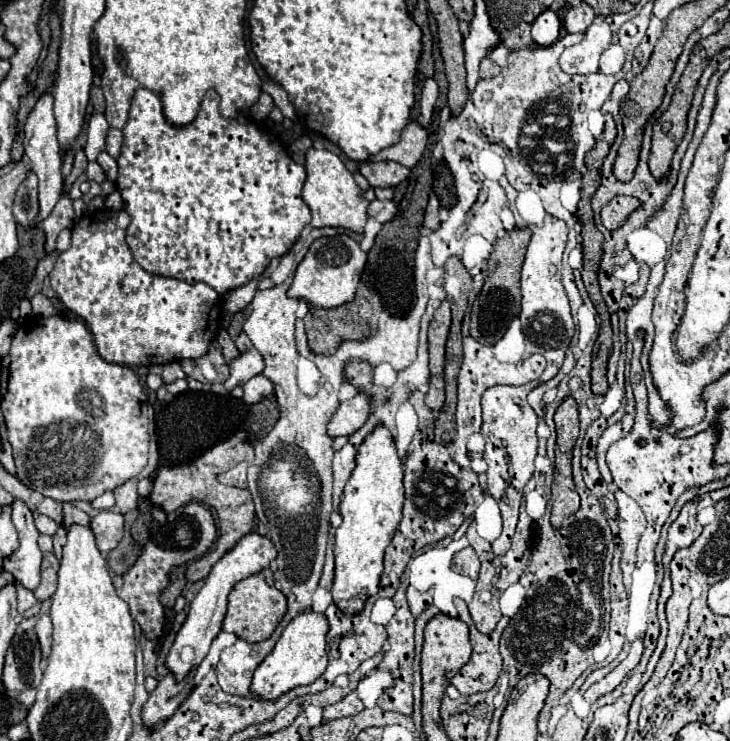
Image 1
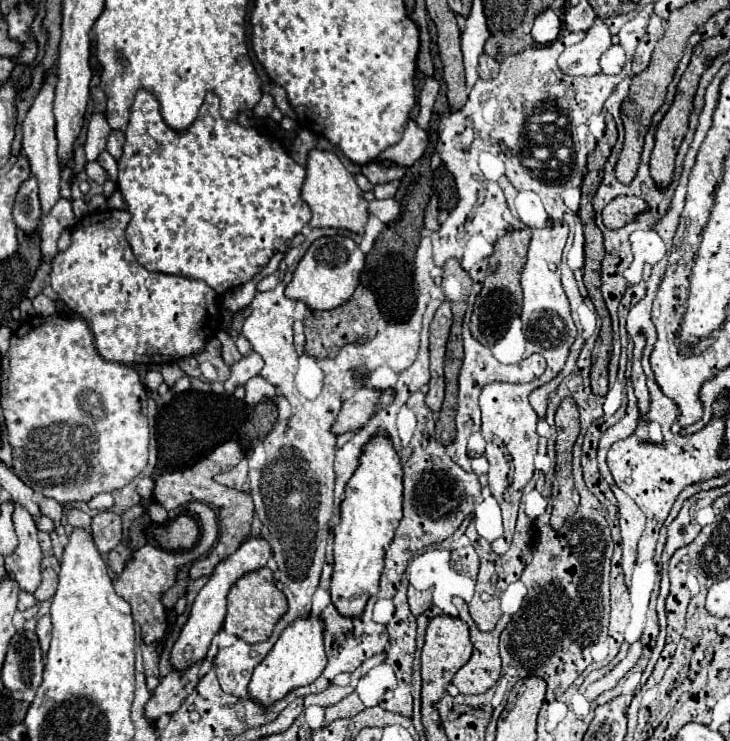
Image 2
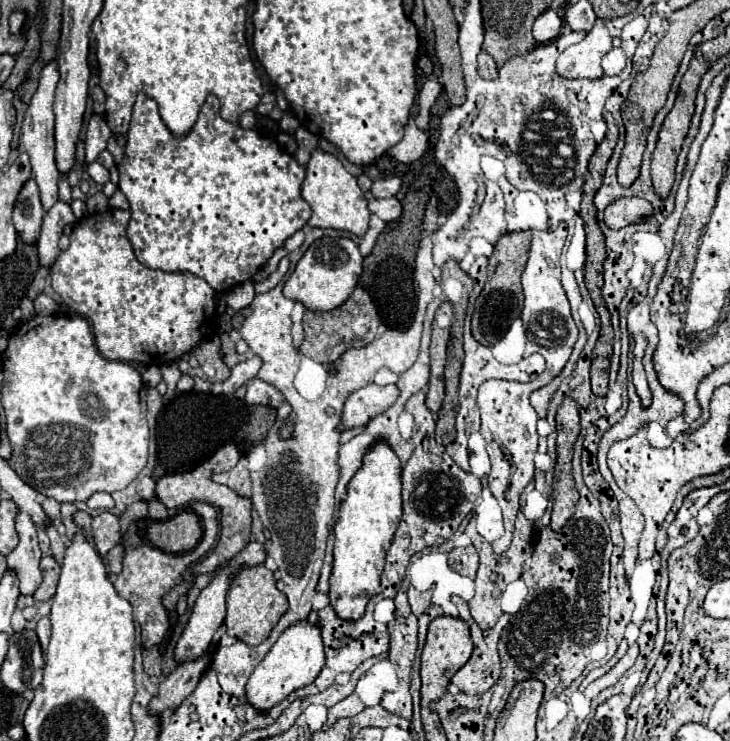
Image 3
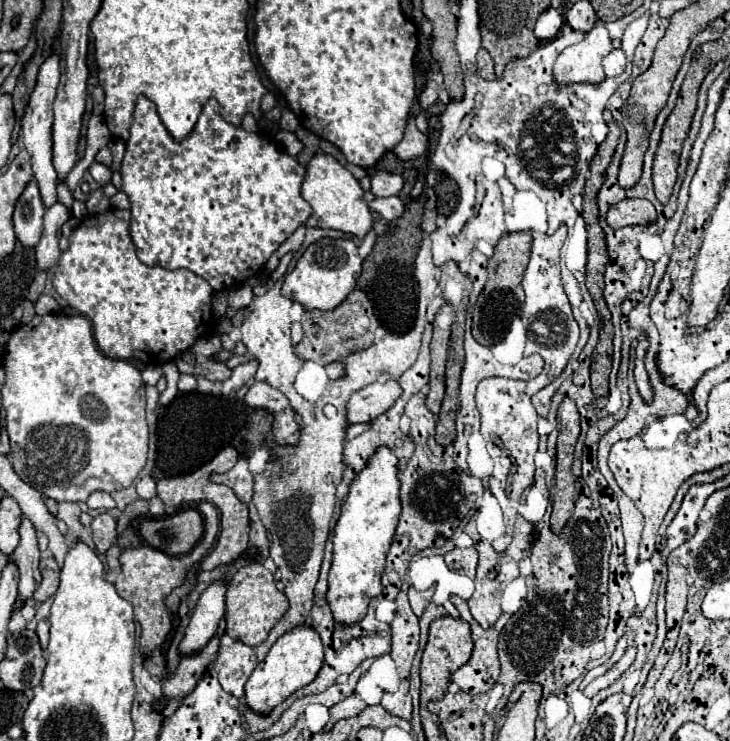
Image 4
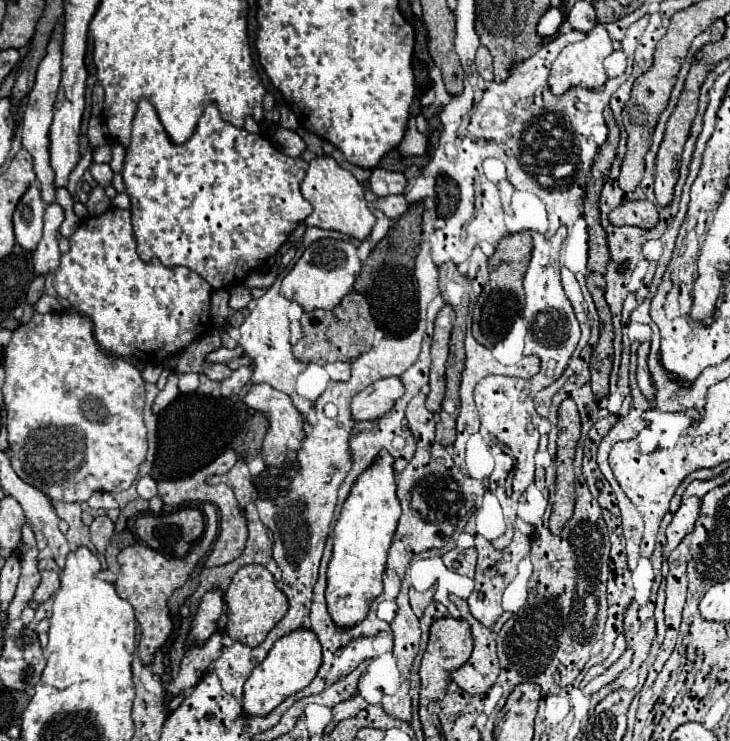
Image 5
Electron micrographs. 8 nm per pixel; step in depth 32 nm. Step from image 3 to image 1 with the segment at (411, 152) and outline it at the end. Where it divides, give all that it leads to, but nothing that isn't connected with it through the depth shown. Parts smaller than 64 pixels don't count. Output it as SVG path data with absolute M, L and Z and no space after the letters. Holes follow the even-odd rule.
M408 122L408 126L402 130L400 142L390 146L388 150L378 152L370 160L380 162L380 160L394 160L406 168L414 168L418 160L422 158L422 152L426 148L426 130L418 122Z

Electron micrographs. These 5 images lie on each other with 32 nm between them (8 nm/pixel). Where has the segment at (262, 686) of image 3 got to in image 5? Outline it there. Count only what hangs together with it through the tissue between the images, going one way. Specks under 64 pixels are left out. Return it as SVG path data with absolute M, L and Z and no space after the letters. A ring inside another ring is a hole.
M298 628L298 630L282 636L272 646L272 650L264 658L264 662L258 668L254 668L254 672L246 680L244 702L242 702L244 710L252 716L270 714L288 696L306 688L314 680L320 664L322 664L322 646L320 646L318 636L310 628Z

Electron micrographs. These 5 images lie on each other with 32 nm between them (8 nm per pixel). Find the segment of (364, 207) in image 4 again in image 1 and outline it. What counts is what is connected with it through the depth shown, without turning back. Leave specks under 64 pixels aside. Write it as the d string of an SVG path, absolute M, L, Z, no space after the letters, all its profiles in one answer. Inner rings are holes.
M310 148L306 152L306 184L304 184L304 192L302 198L308 204L308 208L312 210L312 228L324 228L324 226L334 226L334 228L348 228L354 230L358 234L364 232L364 224L366 224L366 210L368 210L368 200L364 198L360 186L354 182L352 174L346 170L346 166L342 164L342 160L324 150L324 148Z

